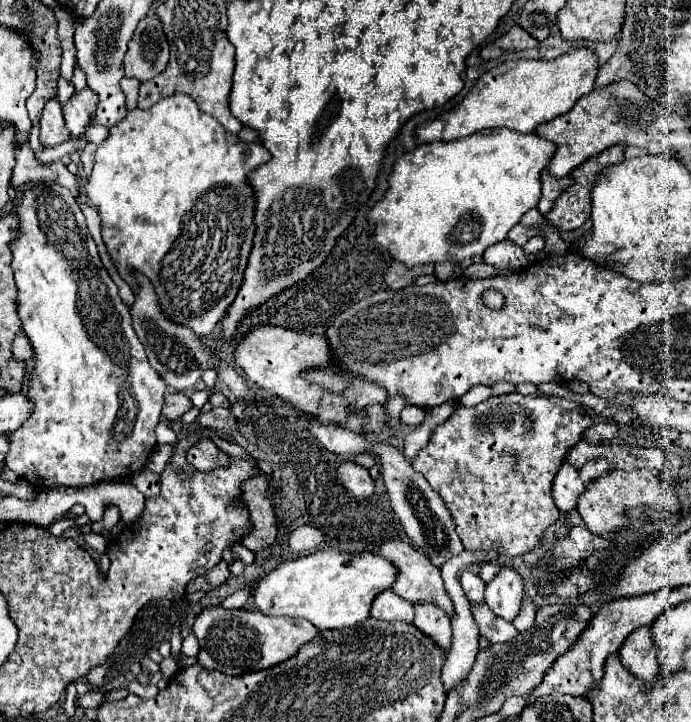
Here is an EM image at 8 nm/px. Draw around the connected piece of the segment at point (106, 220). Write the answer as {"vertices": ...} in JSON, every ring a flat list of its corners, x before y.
{"vertices":[[173,94,173,96,161,98,149,110,141,110,141,108,129,110,127,116,119,124,109,128,109,136,97,148,97,160,95,160,95,166,93,166,89,180,85,184,85,194,87,194,89,202,99,210,101,228,103,228,101,234,103,234,103,242,105,242,107,254,111,256,113,266,117,268,119,276,133,290,137,290,137,284,133,280,133,272,141,272,145,278,149,278,149,282,153,284,153,288,159,296,159,306,161,306,163,314,167,314,167,318,171,322,191,328,199,338,209,336,213,332,213,328,223,318,225,310,231,306,231,302,237,296,237,290,241,286,243,272,247,268,247,258,249,258,249,252,251,252,251,246,253,246,253,234,255,234,255,224,253,224,255,200,253,200,253,190,247,182,247,174,253,168,265,164,267,158,271,158,271,154,259,142,255,142,255,144,241,142,235,134,223,130,223,126,215,118,211,118,209,114,203,114,199,110,199,106,195,106,193,98,187,98,183,94]]}

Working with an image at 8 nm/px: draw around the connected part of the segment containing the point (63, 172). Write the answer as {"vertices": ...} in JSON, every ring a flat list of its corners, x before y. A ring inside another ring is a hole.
{"vertices":[[27,146,21,148,19,152,15,152,15,158,17,158,17,164,13,168,11,186,19,188,19,186,23,186,27,182,59,182,75,198,81,194,77,178,63,166,63,162,57,162,57,164,51,164,51,166,41,166,35,160,33,150,27,148]]}

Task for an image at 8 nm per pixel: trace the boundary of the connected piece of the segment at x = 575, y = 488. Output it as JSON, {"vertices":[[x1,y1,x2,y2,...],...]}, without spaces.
{"vertices":[[565,460,553,480,553,498,559,512,567,514,573,508,577,508,577,498,583,490,585,490,585,484,581,482,577,470]]}

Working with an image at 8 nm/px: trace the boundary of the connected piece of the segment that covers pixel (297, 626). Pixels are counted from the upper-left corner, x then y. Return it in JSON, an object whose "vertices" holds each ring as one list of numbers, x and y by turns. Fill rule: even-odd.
{"vertices":[[221,606,203,610,193,624,193,634,201,642,199,664,209,670,219,670,229,676,243,676,247,672,267,670,297,654,297,650,311,642,319,630,305,618,271,618,257,610,225,610]]}

